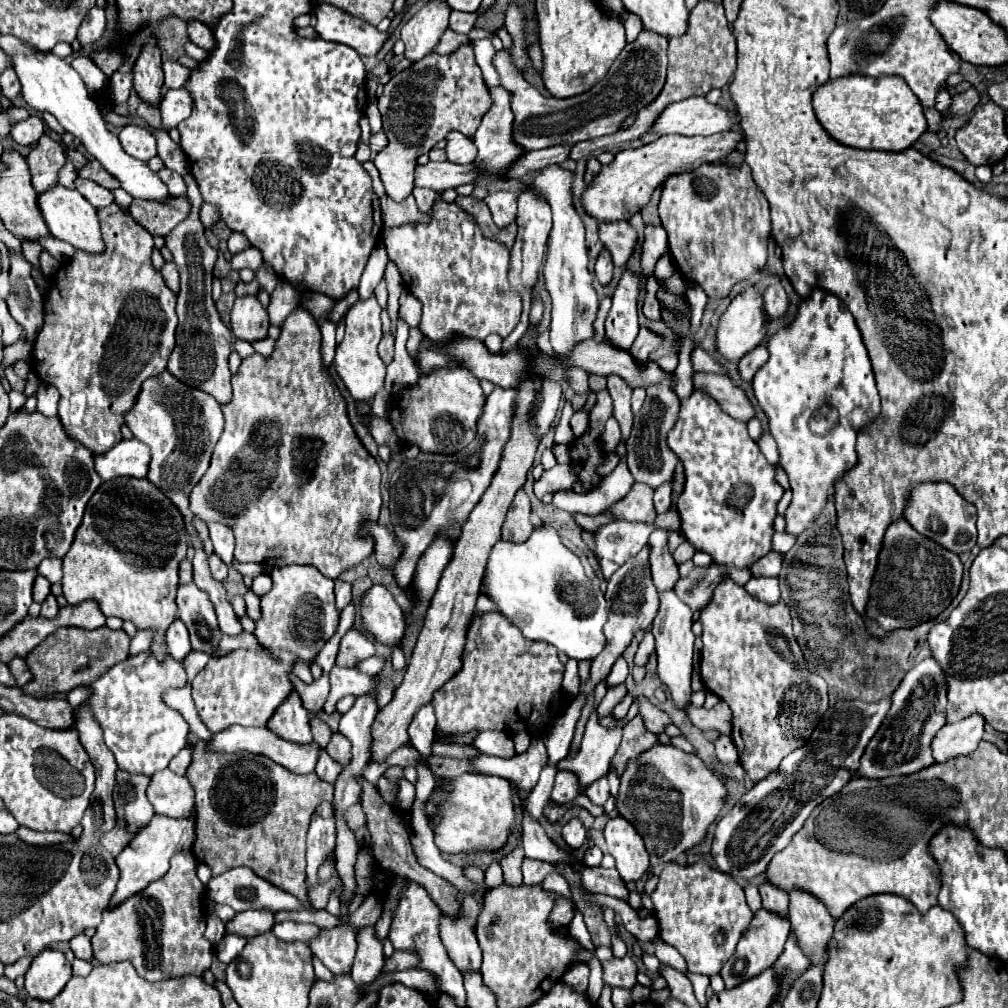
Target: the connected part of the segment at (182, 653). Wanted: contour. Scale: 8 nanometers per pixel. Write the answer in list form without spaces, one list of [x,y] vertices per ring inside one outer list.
[[[176,619],[170,627],[168,627],[168,633],[166,633],[166,647],[168,647],[168,653],[176,659],[176,661],[184,661],[186,655],[192,651],[190,647],[190,641],[188,641],[188,629],[186,625]]]

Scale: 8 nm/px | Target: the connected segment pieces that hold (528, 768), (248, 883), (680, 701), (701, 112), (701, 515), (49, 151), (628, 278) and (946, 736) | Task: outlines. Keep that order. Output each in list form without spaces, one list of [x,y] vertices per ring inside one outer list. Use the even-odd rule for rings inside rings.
[[[534,739],[530,749],[522,755],[516,755],[510,759],[492,757],[492,755],[476,755],[468,761],[480,773],[492,773],[492,775],[500,775],[504,779],[512,779],[514,783],[518,783],[518,787],[522,791],[530,793],[538,781],[540,771],[544,769],[544,763],[548,763],[548,751],[546,751],[542,739]]]
[[[234,867],[218,877],[212,877],[210,883],[206,885],[206,891],[208,891],[208,897],[216,903],[224,903],[224,905],[230,905],[234,911],[248,911],[248,909],[268,909],[272,913],[276,911],[310,911],[310,913],[316,913],[318,909],[312,909],[312,903],[302,903],[300,899],[292,897],[290,893],[286,893],[284,889],[272,885],[270,881],[264,881],[262,877],[258,877],[256,873],[252,873],[252,869],[248,867]]]
[[[674,591],[660,593],[660,609],[652,623],[652,635],[656,637],[656,655],[658,655],[658,677],[660,681],[670,689],[670,695],[674,699],[676,709],[682,713],[688,713],[688,705],[692,699],[692,647],[694,647],[694,635],[692,635],[692,611],[676,597]]]
[[[688,97],[676,101],[656,117],[648,133],[656,137],[664,135],[714,135],[728,131],[738,117],[730,117],[720,105],[708,103],[704,97]]]
[[[694,391],[688,399],[680,401],[676,427],[668,433],[668,445],[680,457],[686,469],[686,485],[678,499],[680,529],[690,545],[706,551],[718,565],[734,565],[738,569],[752,567],[760,557],[772,551],[776,505],[784,495],[782,485],[774,479],[774,469],[760,453],[754,439],[746,431],[746,423],[728,417],[718,403],[704,391]]]
[[[44,133],[36,143],[36,147],[30,151],[30,155],[26,157],[26,161],[32,173],[32,185],[38,193],[42,193],[56,183],[58,171],[66,159],[60,143],[56,143]]]
[[[624,269],[618,287],[612,295],[612,309],[606,319],[606,339],[620,347],[630,349],[638,335],[638,297],[642,291],[642,275]]]
[[[972,715],[964,721],[944,725],[932,741],[934,759],[940,763],[940,761],[948,761],[950,757],[956,757],[956,755],[972,753],[978,747],[976,743],[984,735],[984,725],[986,725],[986,721],[980,715]]]

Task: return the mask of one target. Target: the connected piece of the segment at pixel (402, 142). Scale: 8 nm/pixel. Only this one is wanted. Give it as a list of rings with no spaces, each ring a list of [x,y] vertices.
[[[470,43],[462,45],[452,55],[430,53],[428,57],[416,61],[410,69],[394,75],[384,85],[384,93],[378,97],[384,133],[390,143],[374,159],[388,197],[398,203],[410,197],[414,189],[416,159],[422,153],[428,153],[452,129],[468,137],[474,135],[488,107],[488,87],[482,79],[482,71],[474,59]]]

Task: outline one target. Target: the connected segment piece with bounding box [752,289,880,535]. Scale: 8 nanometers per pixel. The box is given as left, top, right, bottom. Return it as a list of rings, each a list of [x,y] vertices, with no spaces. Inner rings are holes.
[[[812,289],[812,293],[802,299],[794,321],[788,327],[778,329],[768,339],[768,353],[770,357],[760,367],[760,371],[756,371],[752,379],[752,387],[754,387],[754,395],[758,395],[758,405],[768,417],[770,433],[778,443],[780,467],[788,473],[790,487],[794,493],[792,503],[784,515],[786,531],[800,535],[822,513],[830,493],[834,491],[834,485],[840,481],[840,475],[844,475],[848,469],[856,465],[856,457],[854,457],[856,437],[862,427],[868,427],[878,419],[880,395],[876,389],[872,363],[864,347],[864,341],[860,337],[856,319],[852,317],[852,313],[848,313],[848,307],[840,303],[836,295],[824,293],[824,289]],[[824,405],[832,405],[840,417],[836,429],[828,437],[818,437],[808,429],[808,421]]]

